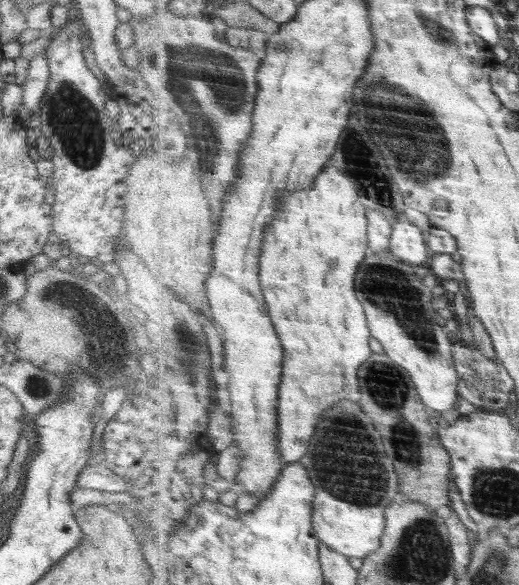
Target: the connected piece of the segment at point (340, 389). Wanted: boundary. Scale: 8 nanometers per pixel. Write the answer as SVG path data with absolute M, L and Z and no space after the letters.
M326 166L324 172L316 179L314 190L294 190L288 194L286 202L282 204L282 210L275 216L274 224L268 225L268 236L266 236L266 246L264 246L264 256L262 256L261 266L261 283L265 291L267 300L268 314L276 326L276 331L282 346L284 346L284 378L281 385L281 396L279 397L279 447L278 452L282 454L282 460L287 466L292 463L301 462L312 449L312 436L316 434L319 421L322 419L320 414L324 414L326 410L334 408L336 404L340 404L342 400L350 400L356 392L360 392L360 380L358 376L361 373L362 364L365 364L374 356L374 350L370 348L370 340L373 337L373 331L370 329L369 316L366 314L365 304L362 304L360 295L356 288L356 276L358 268L365 261L370 250L369 244L369 215L368 206L360 200L360 191L356 190L355 182L349 175L338 170L337 166Z

